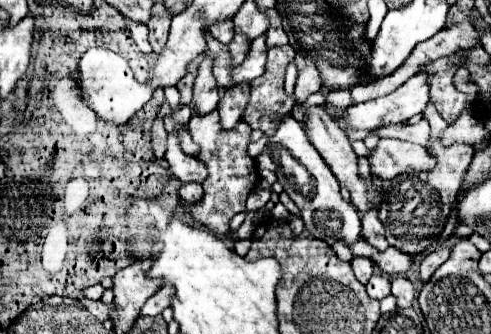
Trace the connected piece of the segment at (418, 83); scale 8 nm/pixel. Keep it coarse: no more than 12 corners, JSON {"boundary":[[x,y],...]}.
{"boundary":[[424,73],[332,117],[350,131],[404,123],[428,103]]}

